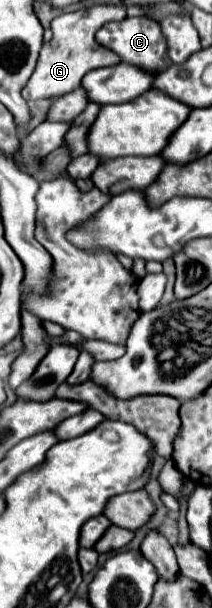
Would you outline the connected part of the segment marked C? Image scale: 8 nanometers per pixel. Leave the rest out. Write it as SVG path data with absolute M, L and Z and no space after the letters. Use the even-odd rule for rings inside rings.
M126 17L122 21L106 23L96 33L96 41L102 47L118 53L118 57L122 61L128 61L134 67L146 69L148 73L160 73L160 71L164 71L164 69L170 67L166 37L164 37L164 33L160 29L160 23L156 23L154 19L148 19L148 17Z

